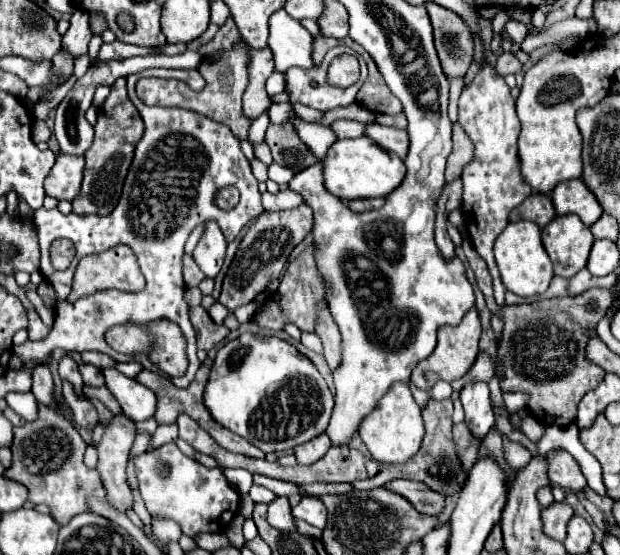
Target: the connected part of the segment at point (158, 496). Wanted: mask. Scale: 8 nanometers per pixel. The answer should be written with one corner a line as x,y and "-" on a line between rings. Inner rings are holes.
167,443
159,449
145,451
135,457
141,497
151,515
175,519
185,535
197,535
203,531
225,531
237,513
239,493
229,485
219,469
207,469
195,459
189,459
179,451
175,443

